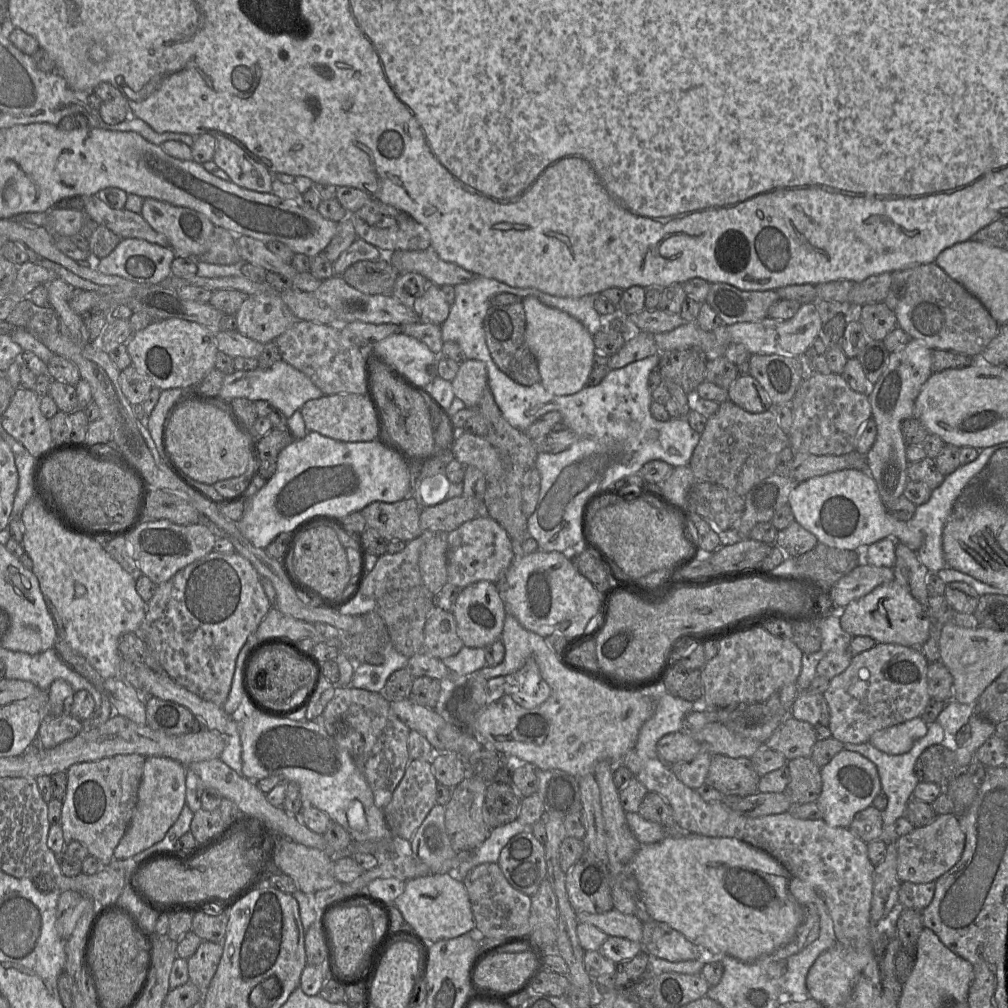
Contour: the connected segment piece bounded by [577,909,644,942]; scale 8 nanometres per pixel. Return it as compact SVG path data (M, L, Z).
M615 909L604 913L577 913L581 923L592 924L609 936L641 942L643 922L635 914L623 914Z

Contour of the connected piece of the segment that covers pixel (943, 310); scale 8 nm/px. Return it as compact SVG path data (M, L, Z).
M935 263L892 272L891 275L890 289L883 302L895 314L898 327L903 329L911 339L924 341L932 350L956 352L977 358L997 336L1000 324L992 318L975 296L950 278Z

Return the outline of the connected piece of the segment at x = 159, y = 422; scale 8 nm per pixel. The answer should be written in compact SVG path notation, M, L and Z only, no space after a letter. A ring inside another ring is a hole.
M173 388L162 390L159 400L147 419L147 428L157 447L160 457L168 466L168 455L165 449L164 433L167 423L175 410L187 401L188 391L182 391L182 388Z

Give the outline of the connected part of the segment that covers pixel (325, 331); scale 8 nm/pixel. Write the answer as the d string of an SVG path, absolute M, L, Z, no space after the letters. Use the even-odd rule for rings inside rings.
M298 320L279 335L274 342L282 360L308 376L324 395L361 394L366 397L371 396L370 364L374 360L367 350L352 344L341 335L340 324L321 324Z

